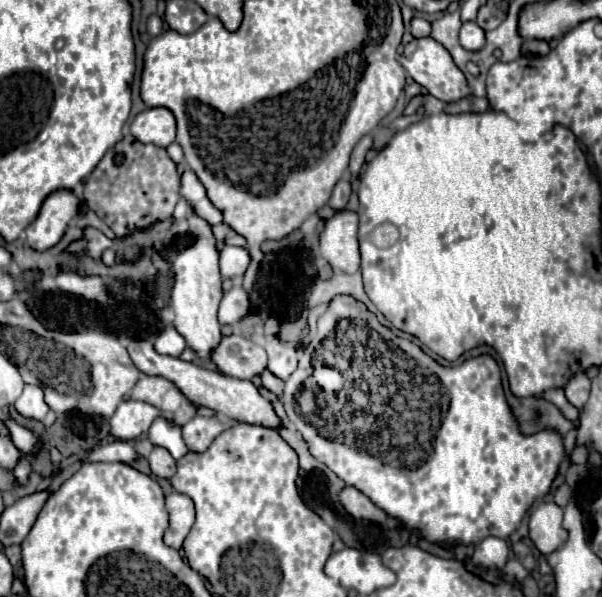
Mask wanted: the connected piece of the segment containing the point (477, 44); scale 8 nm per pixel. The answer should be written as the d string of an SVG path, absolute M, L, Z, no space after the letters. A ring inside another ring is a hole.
M464 22L460 28L460 44L466 50L480 50L484 46L484 30L476 22Z

